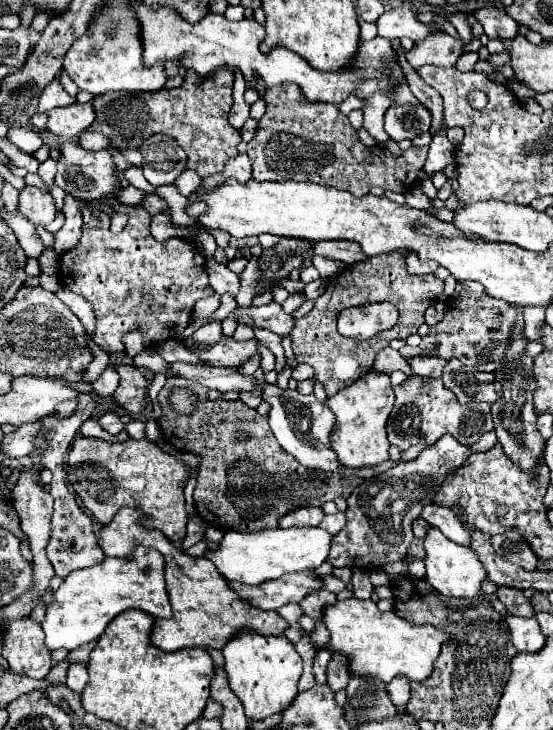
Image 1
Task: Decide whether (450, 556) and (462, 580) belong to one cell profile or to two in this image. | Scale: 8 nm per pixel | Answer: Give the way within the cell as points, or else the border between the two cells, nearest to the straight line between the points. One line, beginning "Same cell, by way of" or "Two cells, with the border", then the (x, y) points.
Same cell, by way of (458, 566)

